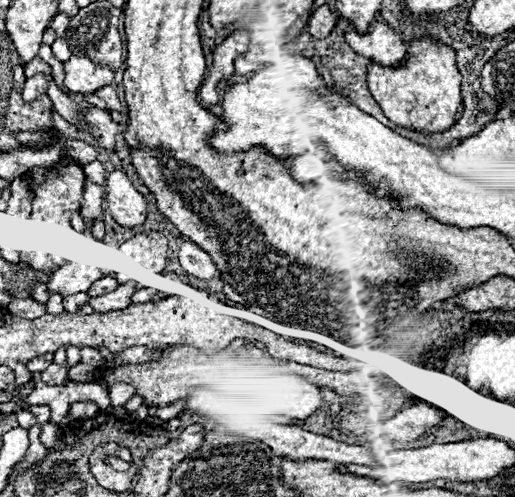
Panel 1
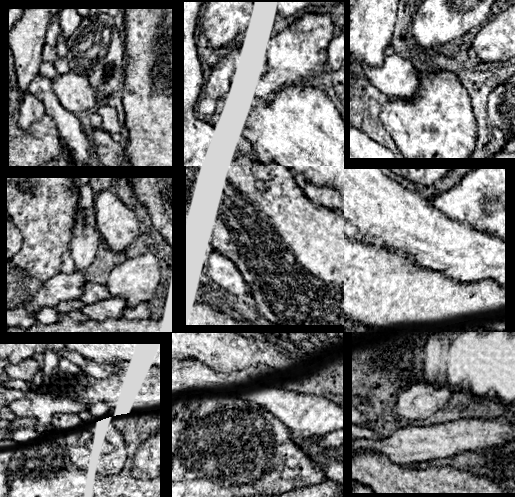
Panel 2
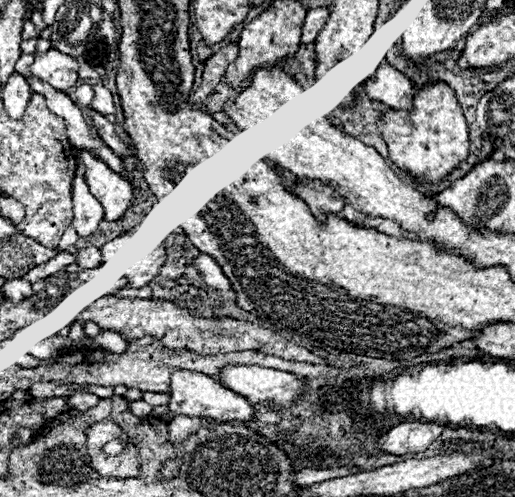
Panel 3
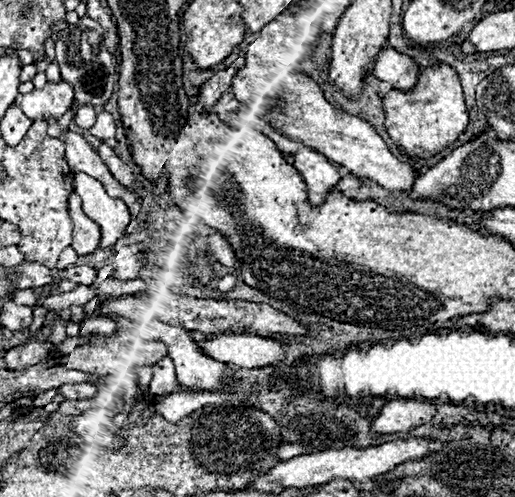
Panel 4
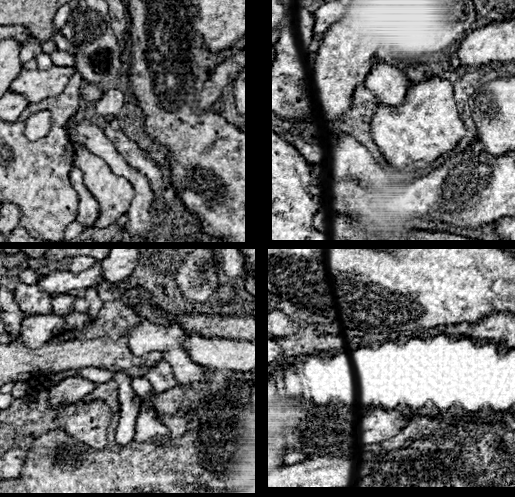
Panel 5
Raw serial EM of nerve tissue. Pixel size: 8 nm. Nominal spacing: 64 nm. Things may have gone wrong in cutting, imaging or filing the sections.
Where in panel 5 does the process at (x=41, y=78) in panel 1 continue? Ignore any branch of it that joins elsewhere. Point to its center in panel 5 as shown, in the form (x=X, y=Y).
(x=12, y=106)

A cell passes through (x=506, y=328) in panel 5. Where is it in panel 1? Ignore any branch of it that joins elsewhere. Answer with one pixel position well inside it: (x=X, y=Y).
(x=500, y=292)

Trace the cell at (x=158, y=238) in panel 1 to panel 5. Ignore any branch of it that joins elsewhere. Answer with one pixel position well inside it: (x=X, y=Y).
(x=123, y=259)

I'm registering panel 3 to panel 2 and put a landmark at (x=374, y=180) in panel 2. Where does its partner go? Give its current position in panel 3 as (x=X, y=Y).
(x=383, y=172)

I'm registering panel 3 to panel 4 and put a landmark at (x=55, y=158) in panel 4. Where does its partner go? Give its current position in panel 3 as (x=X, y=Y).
(x=57, y=134)

